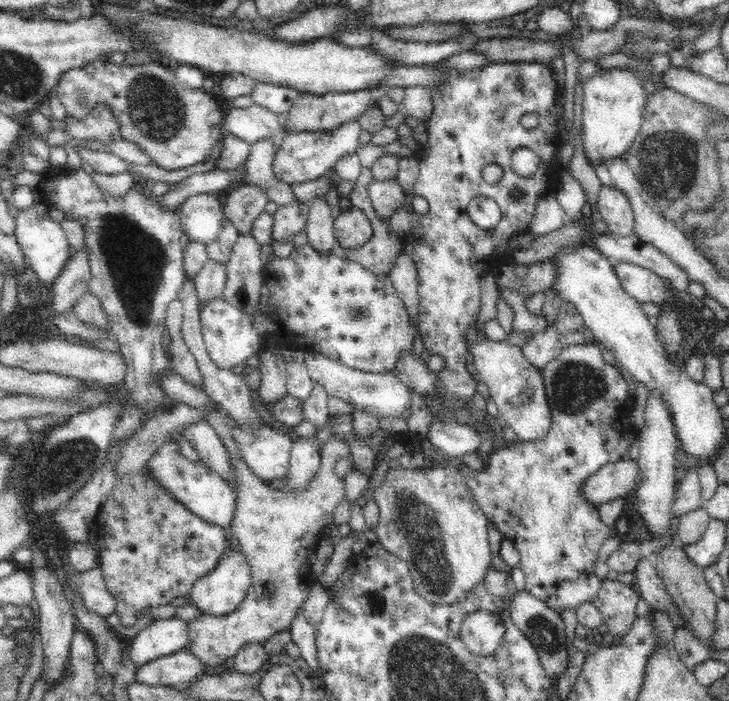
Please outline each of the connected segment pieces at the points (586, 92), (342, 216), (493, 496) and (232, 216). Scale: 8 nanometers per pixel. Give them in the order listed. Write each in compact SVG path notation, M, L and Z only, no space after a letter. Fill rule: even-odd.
M625 67L598 71L589 77L583 86L581 139L585 157L591 164L601 163L604 159L622 157L632 146L640 132L642 108L646 104L646 90L643 80Z
M351 207L346 212L336 212L333 220L334 237L343 249L354 249L372 238L374 230L368 217L360 209Z
M596 342L576 344L567 347L558 357L548 362L541 370L548 405L550 405L550 414L552 415L552 424L549 431L541 439L533 441L516 440L502 450L492 450L488 456L488 460L484 462L485 466L482 470L476 471L465 465L463 471L456 471L465 481L470 493L472 493L472 497L476 499L476 502L480 505L480 508L482 508L484 514L486 514L488 520L492 521L492 523L500 529L504 538L510 539L514 543L516 550L518 550L520 554L519 567L525 574L525 590L528 591L528 594L541 600L548 608L552 608L552 610L555 610L558 614L561 614L564 609L575 609L582 603L592 603L592 600L595 599L601 585L601 580L595 573L595 560L599 557L599 550L602 544L604 544L604 540L616 534L614 526L605 525L600 520L597 509L598 504L592 504L589 500L586 500L583 494L581 494L580 488L584 486L584 482L590 478L590 475L594 474L599 468L602 468L605 464L608 464L608 462L620 460L627 452L630 443L636 438L639 430L634 425L631 414L628 414L628 412L631 413L635 407L635 397L628 392L628 387L626 382L624 382L624 378L622 378L620 368L618 369L618 367L616 368L604 362L601 349L601 346ZM615 422L620 422L619 431L617 428L614 428Z
M243 183L226 196L222 206L223 214L226 220L232 222L239 235L246 235L251 233L256 217L264 211L264 203L265 197L260 187Z

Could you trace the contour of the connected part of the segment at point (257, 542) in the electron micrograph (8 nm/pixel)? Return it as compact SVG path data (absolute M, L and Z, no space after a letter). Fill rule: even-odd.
M212 409L205 418L205 421L212 426L215 433L222 439L226 447L229 461L231 464L232 476L236 479L237 504L232 519L231 532L237 538L239 546L246 555L246 561L250 565L250 588L244 597L244 600L236 607L234 612L224 616L200 615L189 621L189 644L188 650L197 656L203 664L216 667L220 664L226 664L232 660L236 651L248 643L264 644L272 635L289 629L292 621L295 619L297 610L303 606L303 602L308 598L310 586L316 582L310 563L308 563L308 550L314 538L318 538L323 531L329 528L334 522L334 508L339 502L344 500L345 485L335 473L335 464L338 459L346 459L350 452L350 445L342 436L333 434L325 445L321 448L321 465L316 476L310 480L308 488L300 492L281 492L276 488L270 488L264 480L261 480L250 471L248 465L244 463L238 443L234 441L226 414L220 409Z

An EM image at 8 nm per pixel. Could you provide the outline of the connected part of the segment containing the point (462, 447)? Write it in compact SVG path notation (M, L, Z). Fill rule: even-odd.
M450 419L432 420L426 437L438 452L449 457L476 452L482 445L481 435L470 425L458 424Z

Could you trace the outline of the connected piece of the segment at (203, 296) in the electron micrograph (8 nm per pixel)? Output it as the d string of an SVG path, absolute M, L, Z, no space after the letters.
M208 260L202 270L194 277L193 282L196 286L199 308L212 302L214 298L223 296L227 280L226 267L226 265Z

